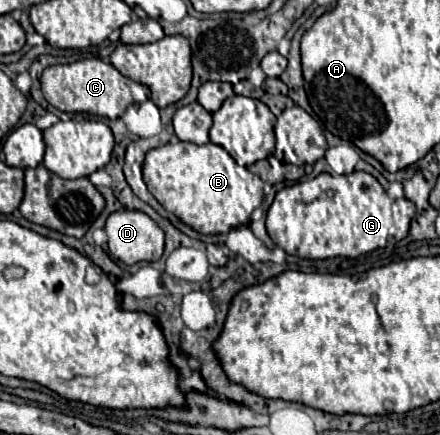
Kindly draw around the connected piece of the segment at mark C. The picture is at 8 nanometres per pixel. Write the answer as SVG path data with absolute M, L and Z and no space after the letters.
M101 58L49 66L41 74L41 88L43 88L45 100L51 106L59 108L61 112L85 112L85 114L115 120L123 116L129 104L133 104L127 78L119 70L115 70L113 64L103 62Z

